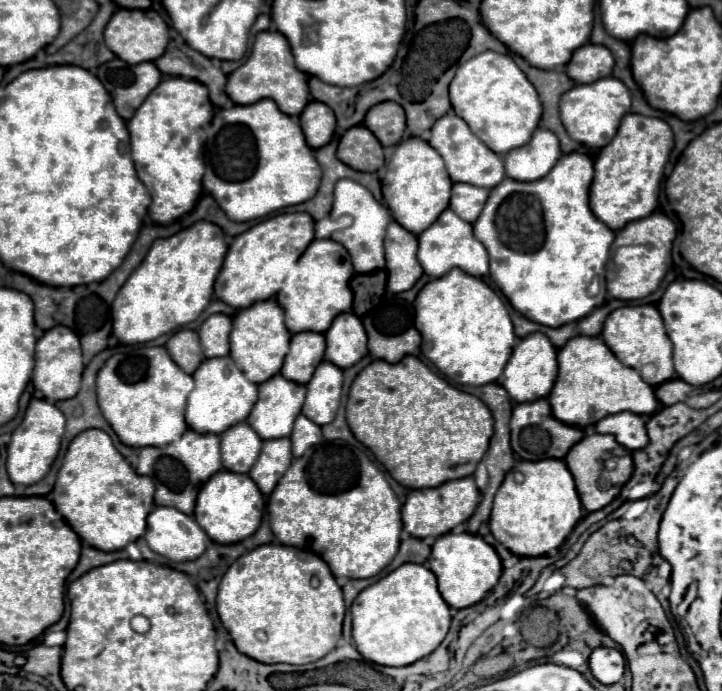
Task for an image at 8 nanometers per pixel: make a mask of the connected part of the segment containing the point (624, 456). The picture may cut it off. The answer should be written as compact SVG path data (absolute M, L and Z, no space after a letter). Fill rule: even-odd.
M596 432L584 436L584 440L574 444L564 462L576 480L576 490L586 512L596 512L608 506L620 494L622 486L630 480L634 470L634 460L630 450L622 448L614 436L602 436Z

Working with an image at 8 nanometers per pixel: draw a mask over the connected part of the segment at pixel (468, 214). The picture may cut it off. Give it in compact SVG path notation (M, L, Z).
M454 184L452 186L452 198L450 198L450 208L466 222L474 222L488 198L486 188L478 188L472 184Z

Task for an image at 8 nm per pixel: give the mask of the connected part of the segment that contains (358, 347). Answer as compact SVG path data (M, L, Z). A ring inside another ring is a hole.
M344 312L336 316L326 336L326 360L336 364L338 368L354 366L368 350L366 350L366 332L360 318L352 312Z

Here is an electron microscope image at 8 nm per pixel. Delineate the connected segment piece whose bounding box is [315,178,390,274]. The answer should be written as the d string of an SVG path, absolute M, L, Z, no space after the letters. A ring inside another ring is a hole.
M344 178L336 182L330 214L315 224L315 237L332 239L344 244L344 248L348 248L348 254L352 256L354 270L358 274L368 274L384 268L384 236L388 222L390 222L388 208L378 200L374 200L368 188L364 188L354 180Z

